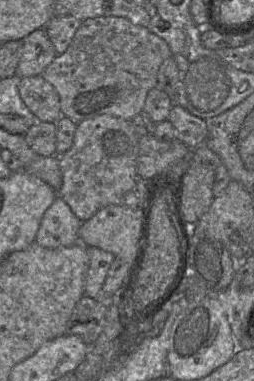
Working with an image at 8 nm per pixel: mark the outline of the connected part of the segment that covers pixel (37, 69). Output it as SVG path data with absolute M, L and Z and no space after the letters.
M39 28L21 40L21 54L16 69L18 78L41 75L57 56L44 28Z

